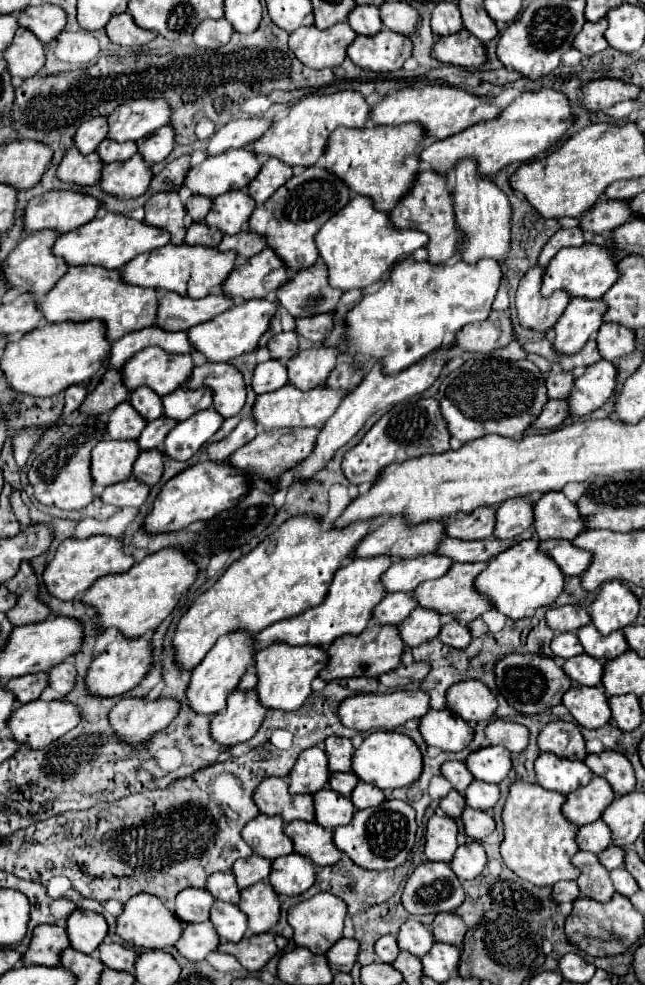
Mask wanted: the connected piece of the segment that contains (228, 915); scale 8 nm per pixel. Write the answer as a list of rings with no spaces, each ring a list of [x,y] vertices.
[[[215,900],[209,920],[221,940],[237,942],[247,934],[247,916],[235,904]]]

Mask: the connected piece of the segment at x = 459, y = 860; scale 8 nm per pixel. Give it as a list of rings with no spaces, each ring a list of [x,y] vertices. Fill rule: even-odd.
[[[469,840],[469,842],[465,842],[463,846],[457,848],[449,866],[455,872],[455,876],[461,882],[465,882],[465,880],[477,878],[481,874],[483,866],[485,866],[485,862],[487,862],[487,858],[485,858],[483,844],[475,842],[475,840]]]

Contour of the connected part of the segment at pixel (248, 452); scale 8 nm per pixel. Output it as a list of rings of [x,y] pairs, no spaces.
[[[277,428],[277,430],[259,430],[259,434],[247,442],[245,446],[241,446],[233,456],[229,456],[229,464],[237,464],[237,468],[241,470],[249,470],[253,474],[263,476],[263,478],[277,478],[281,474],[285,474],[287,470],[293,470],[295,466],[299,466],[303,460],[307,460],[307,456],[313,452],[315,444],[317,444],[317,436],[319,436],[321,428]]]

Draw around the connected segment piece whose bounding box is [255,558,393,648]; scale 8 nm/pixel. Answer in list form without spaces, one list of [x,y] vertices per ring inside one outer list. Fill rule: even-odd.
[[[353,558],[335,572],[331,582],[329,594],[317,608],[309,608],[299,616],[289,620],[281,620],[279,624],[271,624],[269,628],[261,630],[255,636],[255,646],[269,646],[275,640],[287,644],[315,644],[315,646],[329,646],[343,634],[361,634],[369,620],[373,618],[373,608],[385,598],[385,586],[381,584],[381,576],[393,564],[393,560],[361,560]]]

